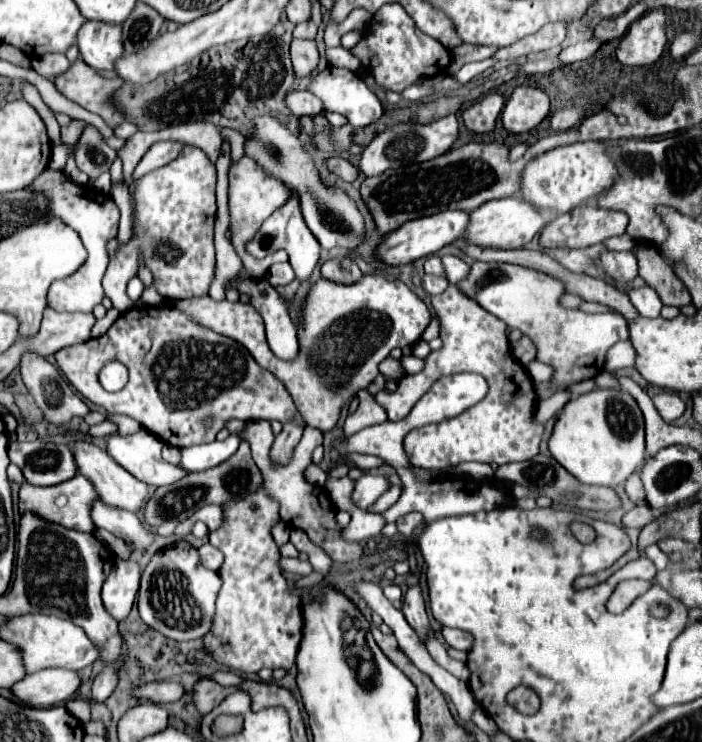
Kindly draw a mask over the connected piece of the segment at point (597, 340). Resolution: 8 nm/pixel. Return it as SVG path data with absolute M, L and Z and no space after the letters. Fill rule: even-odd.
M477 261L457 286L467 297L479 301L485 311L505 321L509 329L519 329L523 335L533 339L537 345L537 359L555 369L553 381L557 389L599 375L603 371L607 351L615 343L629 339L629 327L621 315L563 309L559 301L553 301L553 287L563 287L559 279L533 269L509 263Z

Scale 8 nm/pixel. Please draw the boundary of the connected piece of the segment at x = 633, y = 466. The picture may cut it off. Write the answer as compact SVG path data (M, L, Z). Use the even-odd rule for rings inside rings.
M593 389L563 407L549 439L549 451L577 481L615 489L645 461L643 415L627 391Z

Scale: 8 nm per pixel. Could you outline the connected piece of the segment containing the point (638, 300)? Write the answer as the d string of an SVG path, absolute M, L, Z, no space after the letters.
M651 287L631 289L627 295L629 295L629 299L631 299L633 307L639 311L639 315L641 315L641 317L655 319L655 317L659 317L659 315L661 315L663 301L661 301L661 297L655 293L655 289L651 289Z

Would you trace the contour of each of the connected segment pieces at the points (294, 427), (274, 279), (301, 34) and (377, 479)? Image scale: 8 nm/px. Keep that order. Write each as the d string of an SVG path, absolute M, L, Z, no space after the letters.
M287 421L283 425L283 431L275 437L275 443L273 443L273 449L271 449L271 459L277 461L277 463L285 463L293 451L293 447L299 443L303 435L303 425L295 423L295 421Z
M275 263L275 265L269 269L267 281L269 281L273 287L283 287L283 285L291 283L291 265L289 265L289 263Z
M313 21L297 25L293 31L293 39L315 39L315 35L317 35L317 27L313 25Z
M363 473L363 475L355 481L355 487L353 487L353 493L351 493L351 501L353 501L357 507L367 509L387 487L389 487L389 483L385 481L383 475Z

